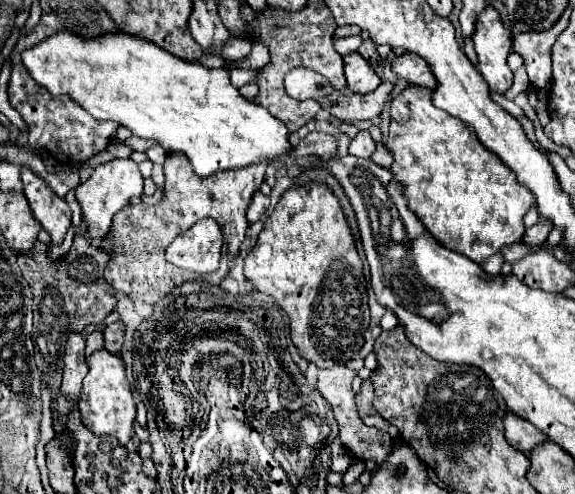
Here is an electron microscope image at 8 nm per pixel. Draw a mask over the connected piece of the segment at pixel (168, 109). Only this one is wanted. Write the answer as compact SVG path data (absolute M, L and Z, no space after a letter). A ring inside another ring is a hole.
M63 29L43 39L35 47L23 51L23 65L29 71L29 75L41 87L45 87L53 97L67 95L95 119L115 121L117 125L127 127L137 137L155 139L169 153L173 151L185 153L193 163L195 173L201 177L207 177L215 171L253 165L263 159L265 161L279 159L285 167L299 167L299 169L323 165L317 157L307 157L307 159L289 157L293 147L289 143L289 131L285 123L271 117L271 113L267 113L253 101L243 99L239 89L231 85L227 69L209 69L197 61L191 63L179 59L161 49L159 45L145 41L141 37L117 31L85 39Z

